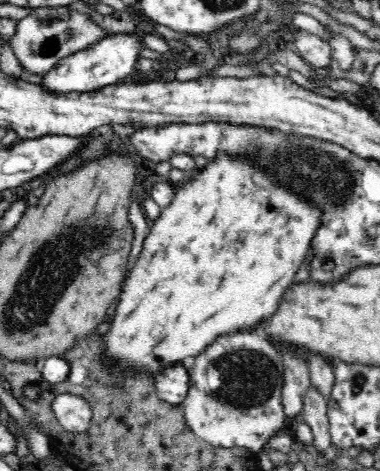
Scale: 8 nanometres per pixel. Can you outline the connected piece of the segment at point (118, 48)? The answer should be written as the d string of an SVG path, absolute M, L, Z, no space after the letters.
M134 33L114 34L86 50L72 54L42 75L39 87L48 94L70 94L70 92L96 92L104 86L119 84L131 79L135 73L138 51L144 48L141 39Z

